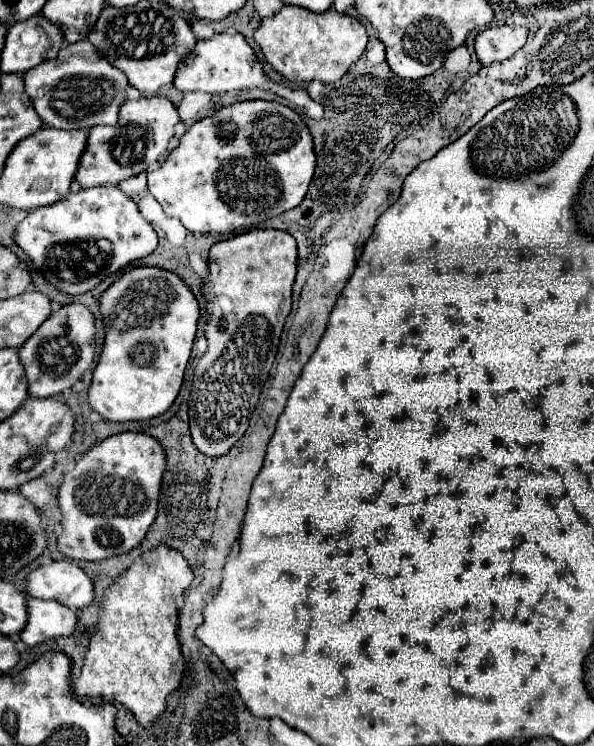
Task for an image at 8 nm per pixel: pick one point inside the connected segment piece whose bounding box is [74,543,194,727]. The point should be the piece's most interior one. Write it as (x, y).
(135, 659)

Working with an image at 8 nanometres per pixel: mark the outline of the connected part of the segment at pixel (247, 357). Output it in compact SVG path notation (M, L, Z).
M252 229L248 233L236 235L228 241L220 241L210 251L208 277L202 281L202 295L206 299L206 339L208 351L202 355L194 369L192 393L188 399L190 407L190 431L192 441L204 455L220 457L230 451L230 447L244 435L250 415L256 407L260 391L270 375L278 339L284 321L292 305L292 283L296 275L296 241L286 231L278 229Z

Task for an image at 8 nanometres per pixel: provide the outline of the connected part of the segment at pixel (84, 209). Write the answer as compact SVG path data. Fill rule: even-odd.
M112 185L78 189L52 205L28 213L16 225L14 241L34 263L36 271L66 295L90 291L108 275L150 255L158 245L156 231L140 215L136 203Z

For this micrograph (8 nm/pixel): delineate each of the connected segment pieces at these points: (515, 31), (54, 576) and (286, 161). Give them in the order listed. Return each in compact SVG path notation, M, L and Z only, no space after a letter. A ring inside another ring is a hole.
M500 25L500 27L484 29L474 39L474 49L480 65L488 65L512 57L518 49L524 47L526 35L528 31L524 27Z
M72 561L40 565L26 577L26 593L38 599L52 599L70 609L88 607L94 599L90 577Z
M240 101L196 121L180 137L180 145L170 151L166 163L148 173L148 191L162 205L164 213L180 219L188 231L230 235L300 205L314 175L314 165L312 137L296 111L274 101Z

